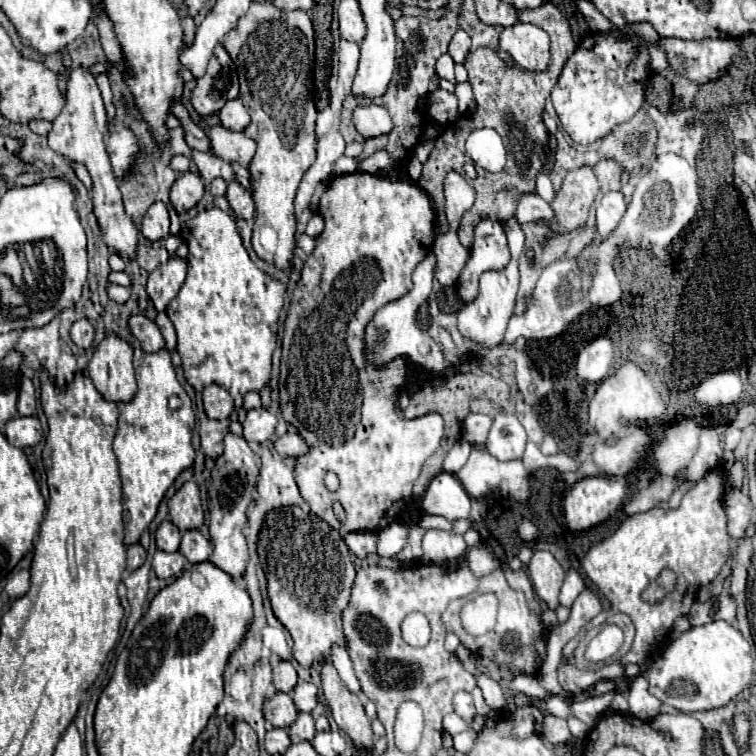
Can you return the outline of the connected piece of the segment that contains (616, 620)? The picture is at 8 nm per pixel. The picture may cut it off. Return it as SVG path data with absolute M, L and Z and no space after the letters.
M615 614L615 616L611 616L609 620L607 620L607 624L615 624L615 626L619 626L621 630L623 630L623 634L625 634L625 642L623 642L623 646L621 646L621 650L613 656L613 658L609 658L609 660L605 660L605 662L601 662L601 664L609 664L609 662L613 662L613 660L619 660L629 648L631 648L631 642L633 642L633 634L635 634L635 628L633 628L633 622L625 616L625 614Z

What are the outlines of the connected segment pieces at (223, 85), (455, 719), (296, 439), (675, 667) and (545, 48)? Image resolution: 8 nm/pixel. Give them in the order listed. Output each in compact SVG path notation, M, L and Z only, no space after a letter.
M219 44L213 50L205 76L197 78L197 86L191 96L191 104L199 116L207 118L219 112L225 102L239 98L239 82L235 64L231 62L225 48Z
M453 712L453 714L447 714L447 716L443 718L443 728L445 728L449 734L457 734L457 732L467 730L469 726L467 726L467 722L463 722L463 720Z
M289 432L275 442L275 452L281 456L301 456L307 452L307 444L297 432Z
M715 620L705 626L691 626L667 648L663 648L643 676L649 680L649 692L679 712L721 708L727 706L753 680L751 646L743 634L725 620Z
M517 22L503 28L499 46L511 54L513 62L525 70L545 70L549 62L549 36L533 24Z

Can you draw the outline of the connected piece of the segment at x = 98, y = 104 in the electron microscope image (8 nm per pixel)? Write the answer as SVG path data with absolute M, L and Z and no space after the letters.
M75 66L69 72L69 82L67 82L67 104L61 110L61 114L53 120L53 128L47 134L49 148L53 148L57 154L77 160L83 164L93 180L91 188L91 198L93 198L93 212L97 218L97 224L101 228L103 242L107 248L117 252L121 258L133 260L137 254L137 244L139 244L139 230L133 224L133 220L127 216L121 200L121 192L117 188L117 180L109 162L109 156L105 152L103 144L103 132L107 128L107 116L105 116L105 106L101 100L101 92L97 88L95 78L89 74L89 70Z

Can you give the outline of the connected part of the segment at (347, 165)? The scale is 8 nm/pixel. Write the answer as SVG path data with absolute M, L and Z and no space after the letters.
M341 156L341 158L337 160L337 164L335 164L335 172L337 172L337 174L353 174L353 172L357 170L357 164L359 164L359 160Z

